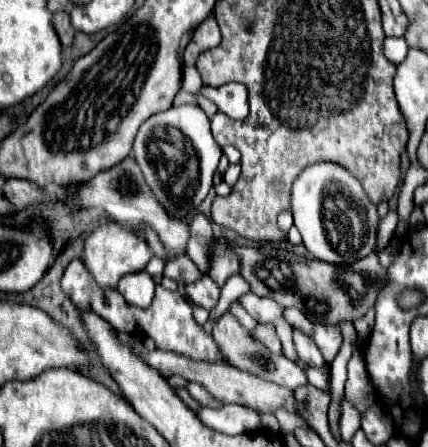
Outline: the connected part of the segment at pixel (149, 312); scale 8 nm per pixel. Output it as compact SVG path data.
M73 260L67 266L61 286L63 286L63 292L73 300L77 308L91 308L101 318L105 318L115 330L123 330L127 334L143 332L159 346L159 350L175 350L175 354L187 354L187 358L195 358L199 362L227 364L227 360L223 360L223 354L219 354L219 346L215 346L215 340L211 338L211 334L205 332L205 328L195 322L191 304L177 290L167 290L159 284L153 304L145 310L139 310L127 304L127 300L119 294L117 288L103 290L101 286L95 286L95 280L91 278L91 274L87 274L87 266L83 266L83 260Z

